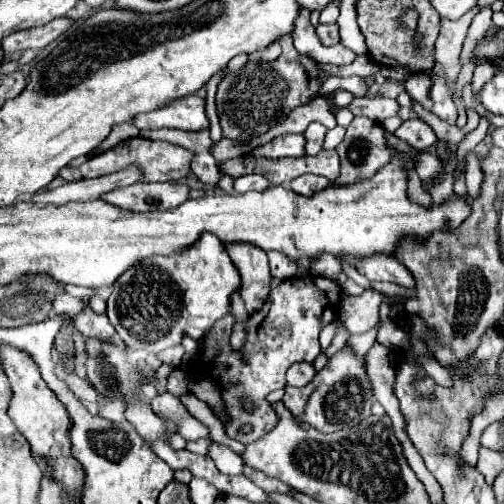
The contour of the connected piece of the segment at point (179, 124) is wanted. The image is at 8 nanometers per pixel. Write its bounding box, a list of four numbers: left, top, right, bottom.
[133,94,209,132]

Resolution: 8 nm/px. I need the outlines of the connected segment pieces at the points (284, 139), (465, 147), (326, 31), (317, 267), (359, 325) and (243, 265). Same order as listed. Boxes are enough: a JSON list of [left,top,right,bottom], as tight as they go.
[[251,134,305,158],[453,117,491,176],[319,24,339,46],[311,254,343,278],[339,290,381,334],[225,246,271,312]]

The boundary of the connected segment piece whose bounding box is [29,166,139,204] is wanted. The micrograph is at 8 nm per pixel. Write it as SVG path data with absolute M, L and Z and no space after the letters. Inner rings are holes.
M131 166L127 170L121 170L121 172L115 172L109 176L101 176L95 180L77 180L77 182L67 182L63 186L57 186L53 190L43 190L39 194L33 194L29 198L29 202L35 202L35 204L67 204L67 202L99 200L109 190L129 186L135 182L139 182L139 170L135 170L135 166Z

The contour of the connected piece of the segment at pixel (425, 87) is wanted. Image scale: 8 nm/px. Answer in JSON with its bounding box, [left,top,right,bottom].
[405,73,433,111]

